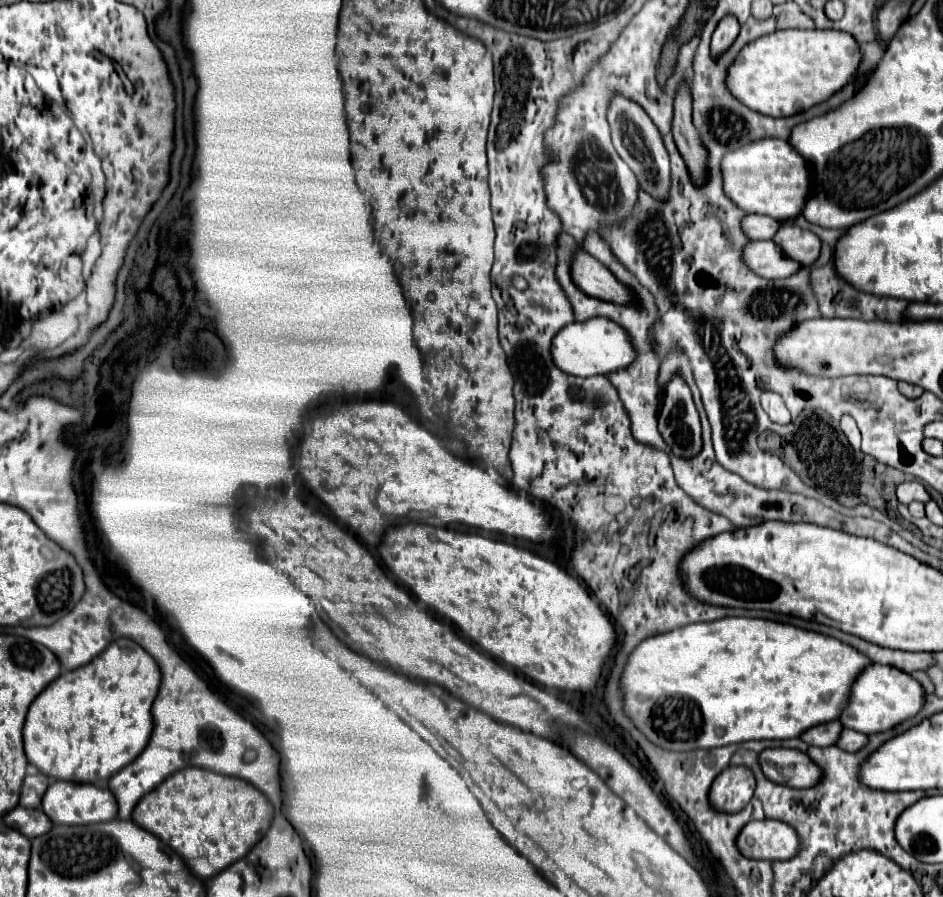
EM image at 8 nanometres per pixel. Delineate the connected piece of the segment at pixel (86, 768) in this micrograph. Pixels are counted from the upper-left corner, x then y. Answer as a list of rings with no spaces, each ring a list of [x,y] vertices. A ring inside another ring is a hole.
[[[126,637],[112,641],[112,645],[88,665],[64,671],[34,699],[24,725],[24,751],[28,761],[54,780],[94,783],[98,779],[110,779],[110,775],[132,763],[148,745],[154,727],[150,709],[160,679],[158,663],[136,641]]]

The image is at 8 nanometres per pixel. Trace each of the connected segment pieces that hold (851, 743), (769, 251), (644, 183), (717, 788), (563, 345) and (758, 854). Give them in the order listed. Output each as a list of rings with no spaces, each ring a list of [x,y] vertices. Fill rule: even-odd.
[[[844,729],[842,735],[840,735],[840,741],[838,741],[838,747],[854,753],[854,751],[860,751],[866,743],[868,743],[868,735],[858,733],[854,729]]]
[[[774,241],[748,243],[744,249],[744,261],[748,261],[748,267],[752,267],[754,273],[768,279],[786,279],[802,267],[798,261],[786,257]]]
[[[614,97],[608,109],[608,123],[612,129],[612,143],[618,155],[634,171],[640,189],[658,201],[668,201],[670,181],[672,181],[670,179],[670,157],[664,147],[662,135],[652,123],[652,119],[644,111],[640,111],[640,107],[634,101],[628,101],[624,97]]]
[[[730,765],[712,783],[710,789],[712,807],[724,813],[738,813],[752,799],[754,787],[756,779],[748,767]]]
[[[592,317],[582,323],[576,321],[566,325],[552,341],[552,355],[556,365],[564,373],[576,377],[592,377],[592,375],[608,375],[630,367],[636,361],[638,351],[632,345],[630,333],[622,325],[618,325],[608,317]]]
[[[764,819],[764,821],[750,821],[740,837],[738,849],[746,857],[752,859],[792,859],[800,853],[802,843],[796,829],[784,821]]]

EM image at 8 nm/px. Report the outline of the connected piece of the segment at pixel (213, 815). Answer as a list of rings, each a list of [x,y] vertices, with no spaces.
[[[200,767],[176,771],[134,809],[134,821],[170,845],[202,879],[210,879],[244,857],[270,829],[272,803],[244,779],[226,777]]]

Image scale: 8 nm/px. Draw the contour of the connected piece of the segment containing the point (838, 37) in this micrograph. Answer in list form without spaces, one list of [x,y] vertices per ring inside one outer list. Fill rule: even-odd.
[[[784,29],[752,41],[728,71],[728,89],[750,109],[770,117],[790,117],[842,91],[862,63],[854,35],[846,31]]]

